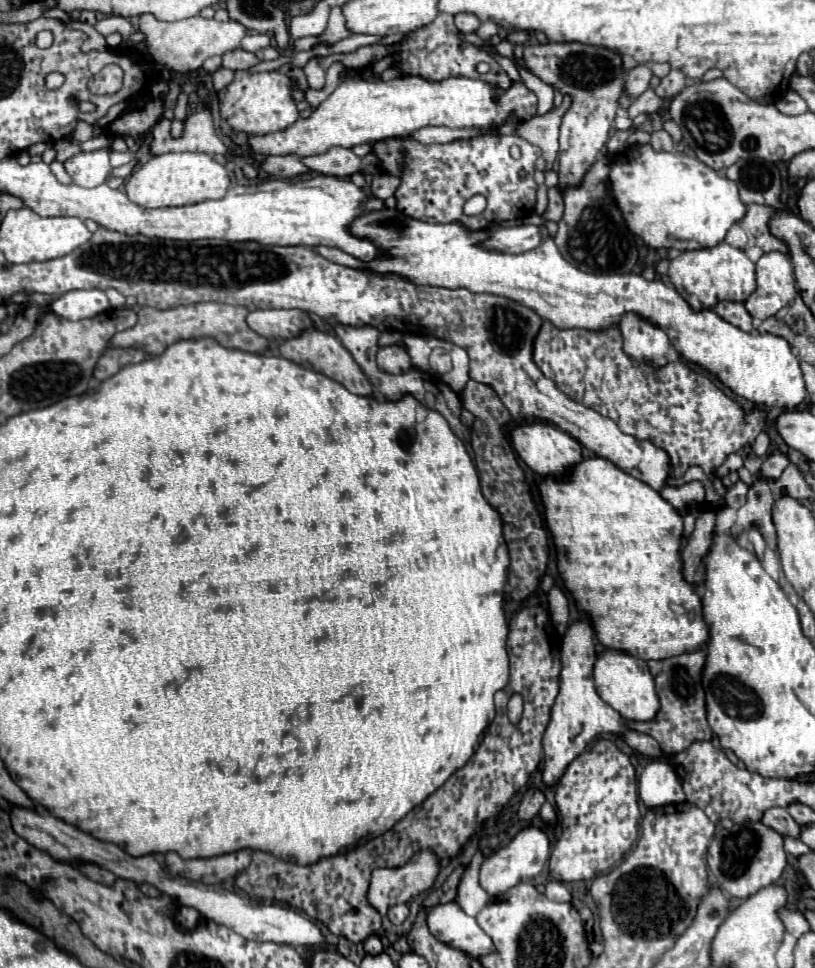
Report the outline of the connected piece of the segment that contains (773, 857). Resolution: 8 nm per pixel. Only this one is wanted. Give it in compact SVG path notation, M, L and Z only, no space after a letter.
M746 822L734 824L730 830L718 830L708 846L708 866L714 874L714 880L720 888L724 888L730 896L746 900L756 894L760 888L772 886L784 872L788 864L788 856L784 852L784 838L764 826L762 822Z

